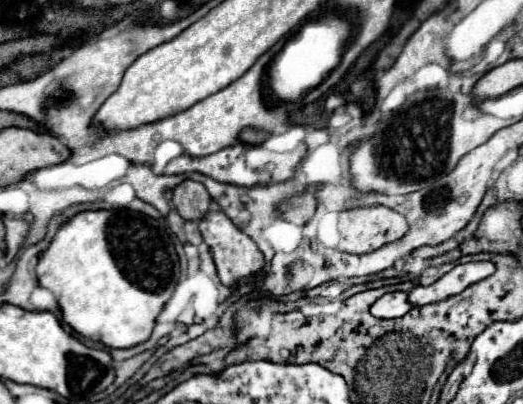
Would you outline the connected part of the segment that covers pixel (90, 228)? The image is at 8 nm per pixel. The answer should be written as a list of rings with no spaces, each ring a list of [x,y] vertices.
[[[85,210],[61,224],[49,248],[39,256],[35,274],[39,286],[55,294],[63,320],[75,332],[85,338],[101,334],[101,342],[109,348],[131,348],[151,336],[155,318],[177,284],[179,260],[161,220],[133,210]]]

